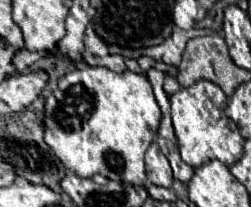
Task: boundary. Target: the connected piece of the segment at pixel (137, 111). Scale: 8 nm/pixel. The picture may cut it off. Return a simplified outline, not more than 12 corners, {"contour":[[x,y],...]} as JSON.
{"contour":[[81,66],[45,142],[83,178],[147,184],[147,74]]}

